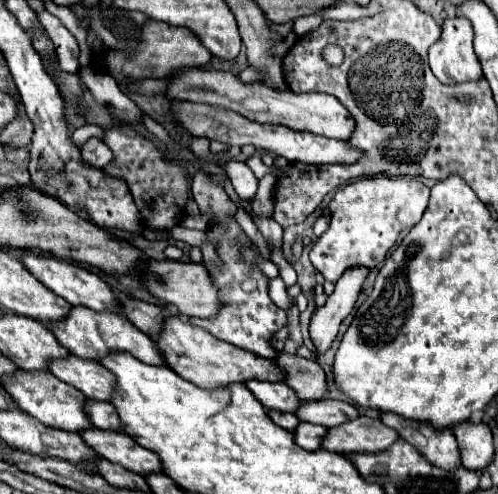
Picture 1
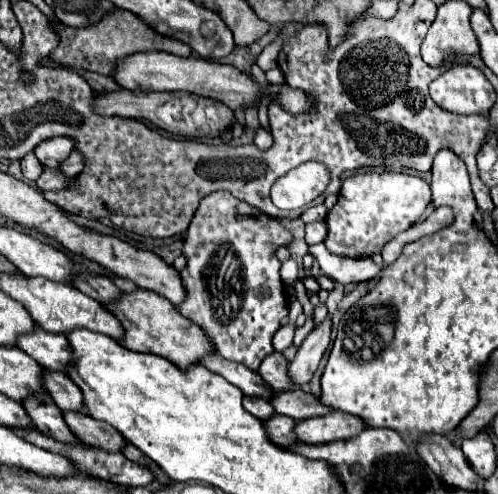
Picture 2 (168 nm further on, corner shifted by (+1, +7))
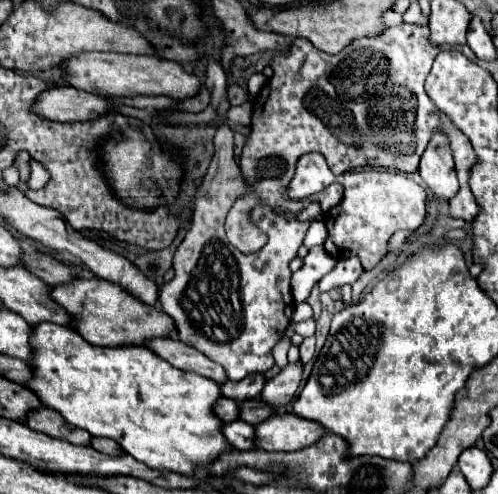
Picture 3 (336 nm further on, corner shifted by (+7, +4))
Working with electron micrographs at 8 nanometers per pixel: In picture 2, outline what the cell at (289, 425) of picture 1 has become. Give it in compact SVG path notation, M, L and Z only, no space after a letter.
M244 396L242 406L246 412L250 412L252 416L256 416L260 420L274 416L274 408L270 408L270 402L264 398L258 398L258 396Z

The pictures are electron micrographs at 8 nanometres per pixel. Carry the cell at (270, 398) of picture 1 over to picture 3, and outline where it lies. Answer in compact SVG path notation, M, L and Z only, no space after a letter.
M152 339L146 343L146 347L178 369L208 377L220 385L228 381L228 375L224 375L224 369L218 363L212 363L212 359L200 355L200 351L184 345L178 339Z

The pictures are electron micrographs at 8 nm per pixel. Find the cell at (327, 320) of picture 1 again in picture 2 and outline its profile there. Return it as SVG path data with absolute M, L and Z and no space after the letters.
M326 318L324 324L308 334L308 338L302 342L302 346L296 352L296 358L288 366L288 376L294 386L308 384L312 374L316 372L326 348L330 344L330 320Z

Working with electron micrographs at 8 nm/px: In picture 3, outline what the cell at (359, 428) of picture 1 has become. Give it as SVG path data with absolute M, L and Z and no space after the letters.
M294 413L274 415L268 421L256 425L256 447L266 449L266 451L300 451L300 449L320 441L324 435L326 435L324 427L320 427L320 423L316 423L316 421L300 419Z

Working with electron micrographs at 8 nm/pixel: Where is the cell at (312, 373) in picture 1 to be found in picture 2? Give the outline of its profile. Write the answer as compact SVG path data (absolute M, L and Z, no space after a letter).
M274 352L274 354L266 356L266 360L262 360L262 364L256 372L262 376L264 384L272 392L282 392L282 390L292 388L292 384L288 382L288 376L286 376L286 368L288 368L288 362L284 360L284 356L280 352Z

